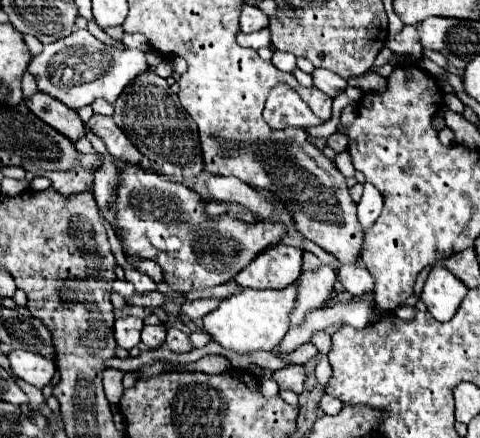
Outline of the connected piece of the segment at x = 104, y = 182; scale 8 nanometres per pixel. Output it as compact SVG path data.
M88 133L88 141L96 149L96 153L102 157L102 165L94 173L94 197L96 197L100 211L104 213L108 223L112 225L112 221L114 221L114 197L116 197L114 185L118 181L118 171L116 171L116 165L112 163L112 155L104 147L104 143L98 137L94 137L94 133L92 135Z

